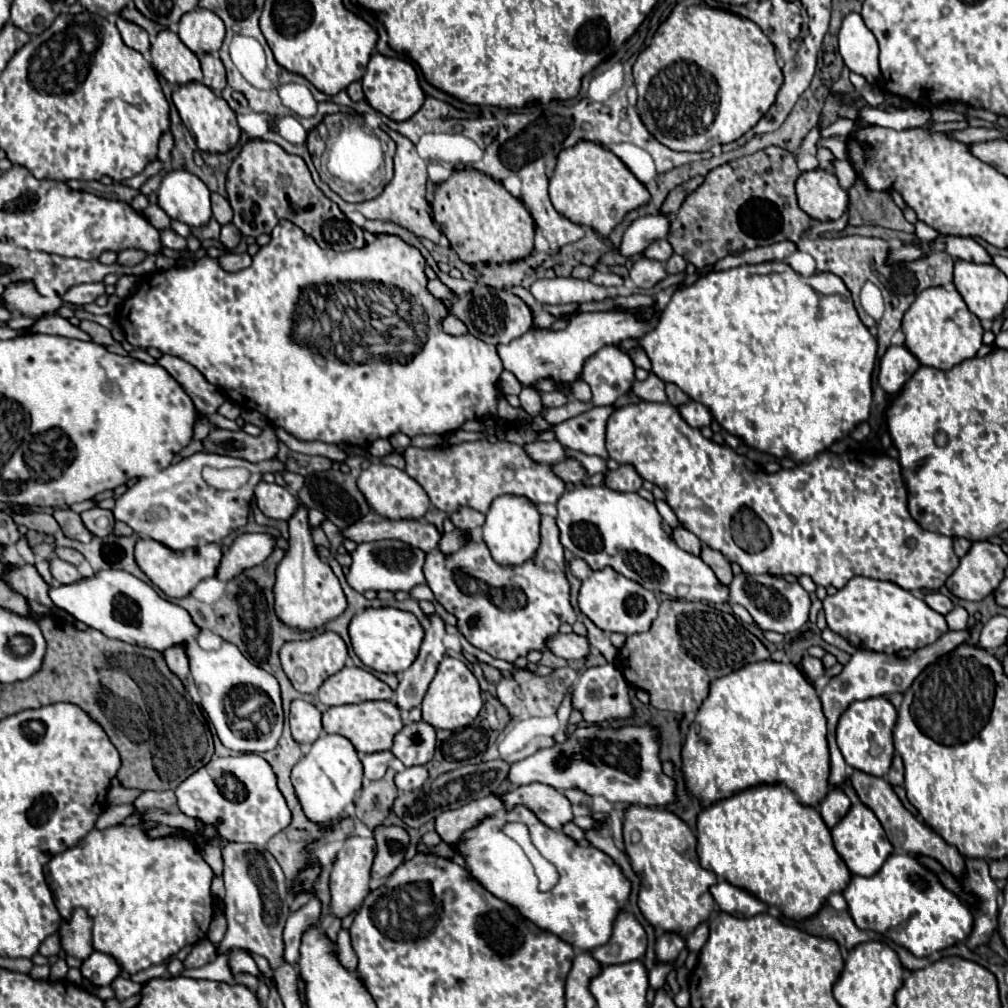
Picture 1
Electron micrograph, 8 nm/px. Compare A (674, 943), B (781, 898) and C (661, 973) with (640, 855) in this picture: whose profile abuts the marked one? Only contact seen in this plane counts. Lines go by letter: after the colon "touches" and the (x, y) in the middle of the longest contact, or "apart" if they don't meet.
A: touches (675, 932)
B: touches (698, 858)
C: apart

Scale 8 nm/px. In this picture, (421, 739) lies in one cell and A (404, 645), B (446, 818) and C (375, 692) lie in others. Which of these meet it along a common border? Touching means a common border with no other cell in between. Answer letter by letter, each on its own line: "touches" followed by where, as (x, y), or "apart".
A: apart
B: apart
C: apart

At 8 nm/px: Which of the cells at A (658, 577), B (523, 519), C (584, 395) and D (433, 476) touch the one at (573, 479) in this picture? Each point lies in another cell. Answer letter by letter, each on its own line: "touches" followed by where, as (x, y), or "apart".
A: touches (573, 487)
B: apart
C: apart
D: touches (560, 477)

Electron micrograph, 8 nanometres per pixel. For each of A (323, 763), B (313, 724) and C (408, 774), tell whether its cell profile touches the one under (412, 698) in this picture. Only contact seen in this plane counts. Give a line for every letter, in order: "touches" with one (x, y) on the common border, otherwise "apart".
A: apart
B: apart
C: apart

